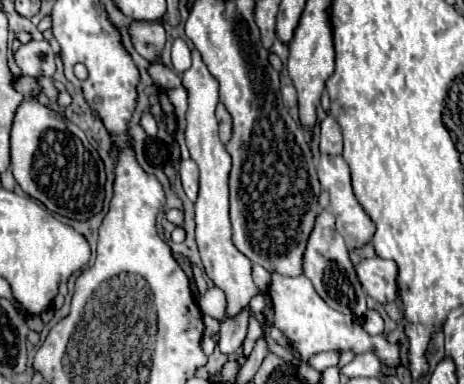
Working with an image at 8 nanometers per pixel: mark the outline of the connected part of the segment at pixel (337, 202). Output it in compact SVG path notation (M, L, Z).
M320 156L318 158L318 178L322 188L330 194L330 212L336 216L336 230L344 236L348 248L360 248L364 244L370 242L372 234L374 234L374 224L368 218L368 214L362 210L362 206L358 204L352 186L350 186L350 170L348 164L344 162L342 156Z

